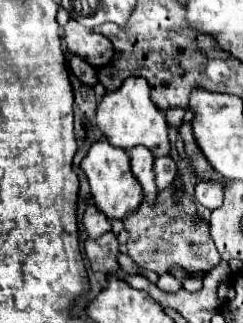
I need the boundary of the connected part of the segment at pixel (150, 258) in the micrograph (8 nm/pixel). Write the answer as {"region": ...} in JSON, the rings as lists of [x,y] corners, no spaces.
{"region":[[[176,181],[158,193],[156,203],[148,205],[146,201],[140,203],[136,211],[132,211],[128,217],[124,217],[124,227],[130,233],[128,239],[128,255],[148,271],[154,271],[158,275],[170,273],[172,265],[194,273],[194,271],[204,271],[208,273],[220,263],[220,253],[214,247],[214,241],[210,237],[208,223],[200,219],[194,223],[196,217],[196,207],[194,201],[188,197],[184,191],[180,201],[172,201],[172,195],[176,193]]]}

